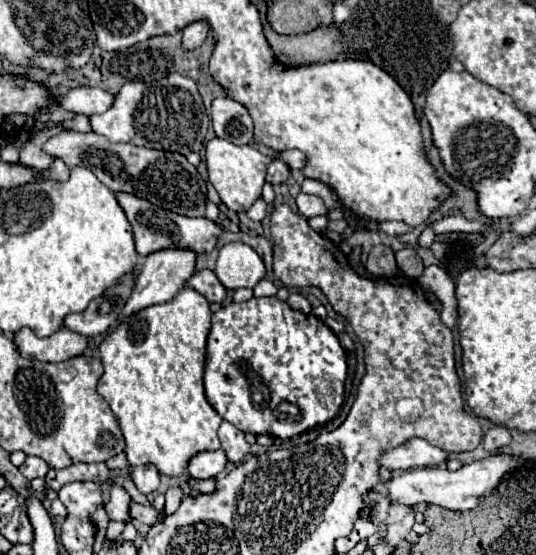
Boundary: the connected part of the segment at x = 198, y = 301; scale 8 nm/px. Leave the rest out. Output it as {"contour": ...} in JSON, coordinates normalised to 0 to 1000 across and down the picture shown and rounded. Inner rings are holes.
{"contour":[[[340,519],[317,544],[246,566],[187,616],[194,674],[183,710],[220,753],[243,840],[284,836],[302,858],[332,861],[362,818],[410,807],[403,778],[414,753],[388,728],[377,685],[388,595],[384,537],[358,519]]]}

